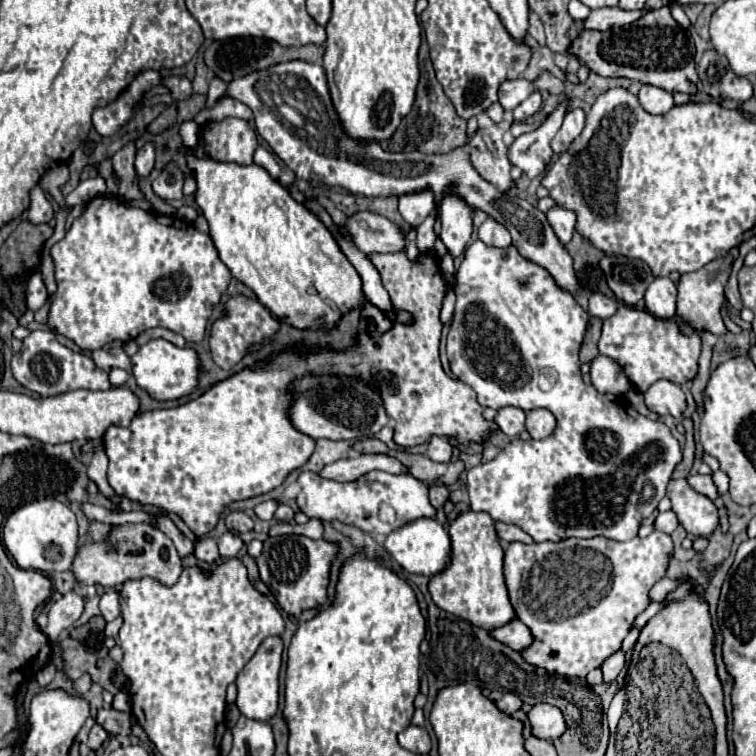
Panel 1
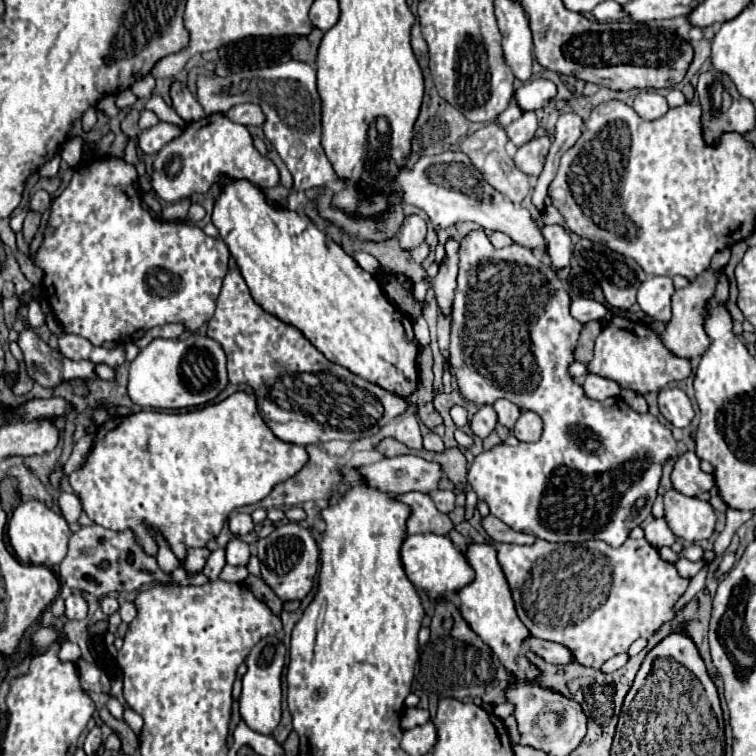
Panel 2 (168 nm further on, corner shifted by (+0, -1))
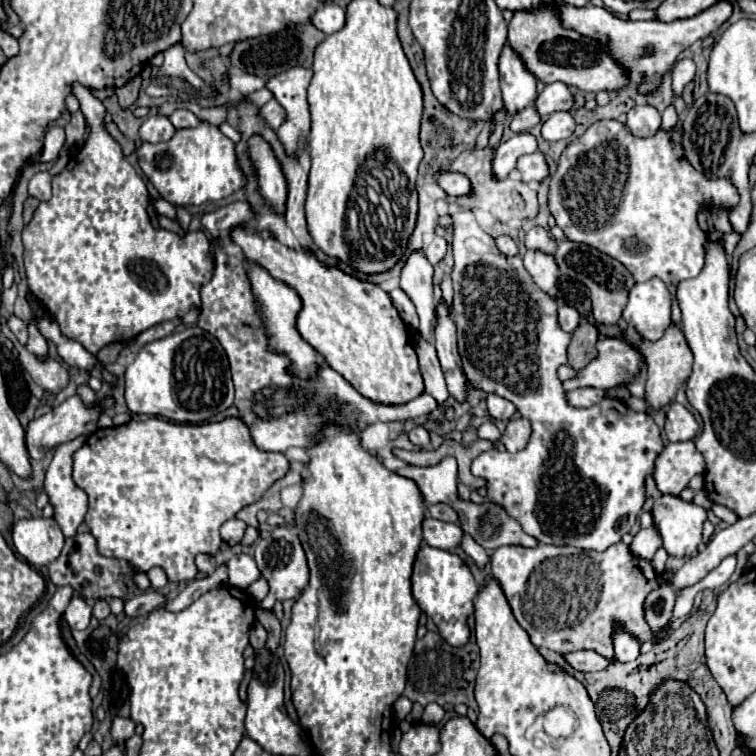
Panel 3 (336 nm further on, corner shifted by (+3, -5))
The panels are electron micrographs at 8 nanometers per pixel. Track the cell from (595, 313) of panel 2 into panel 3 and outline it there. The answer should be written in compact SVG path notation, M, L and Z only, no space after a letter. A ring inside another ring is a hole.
M560 305L558 319L560 319L560 327L562 327L564 331L572 333L572 331L574 331L574 329L580 325L582 315L580 315L580 313L578 313L574 307L570 307L570 305Z

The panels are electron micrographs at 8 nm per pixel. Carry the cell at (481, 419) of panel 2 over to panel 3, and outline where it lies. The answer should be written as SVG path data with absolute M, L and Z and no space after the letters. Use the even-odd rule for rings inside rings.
M486 421L478 427L478 437L480 439L488 439L488 441L498 441L500 439L500 431L496 429L496 425L492 421Z

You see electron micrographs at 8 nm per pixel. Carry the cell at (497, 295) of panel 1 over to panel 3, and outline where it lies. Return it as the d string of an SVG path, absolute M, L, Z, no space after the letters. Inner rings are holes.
M472 211L454 213L452 219L452 317L458 327L458 351L464 373L474 389L512 401L520 415L532 423L532 437L522 451L506 453L490 449L474 459L472 473L486 479L486 499L500 505L538 543L606 551L632 529L644 507L644 479L654 473L656 457L664 449L660 427L648 413L636 413L626 403L610 397L604 397L592 407L572 407L556 373L566 363L566 349L572 339L570 333L560 329L558 301L534 283L520 255L508 257L498 251L494 239L480 229Z

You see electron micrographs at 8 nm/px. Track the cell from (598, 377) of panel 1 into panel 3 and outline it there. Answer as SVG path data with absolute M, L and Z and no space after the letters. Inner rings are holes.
M582 387L582 389L574 389L568 393L568 401L574 407L592 407L596 403L600 403L604 399L604 391L594 389L594 387Z

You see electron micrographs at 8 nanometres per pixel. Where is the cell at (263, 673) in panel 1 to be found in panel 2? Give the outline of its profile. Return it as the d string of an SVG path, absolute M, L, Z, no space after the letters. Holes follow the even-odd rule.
M269 635L263 637L249 653L247 657L247 673L243 677L243 691L239 697L239 713L243 721L253 729L263 735L271 735L282 718L282 688L281 676L285 665L285 647L283 643Z

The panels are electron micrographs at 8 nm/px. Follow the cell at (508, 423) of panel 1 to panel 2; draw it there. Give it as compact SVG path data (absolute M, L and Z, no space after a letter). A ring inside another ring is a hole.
M497 399L497 401L493 403L493 409L495 409L497 417L499 417L499 423L505 425L505 427L509 427L509 429L513 429L515 421L517 421L519 415L521 415L519 407L513 405L513 403L507 401L507 399Z

